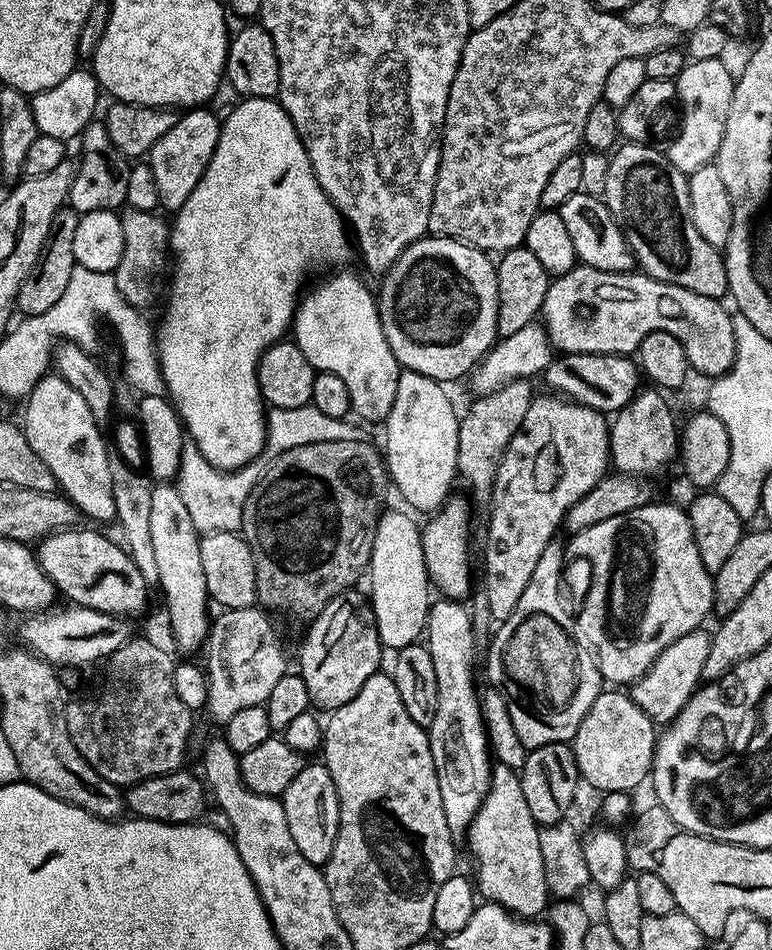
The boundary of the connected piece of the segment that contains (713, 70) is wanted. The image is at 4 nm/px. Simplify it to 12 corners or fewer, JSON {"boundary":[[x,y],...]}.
{"boundary":[[721,58],[685,63],[684,107],[666,147],[679,172],[702,170],[722,146],[734,72]]}

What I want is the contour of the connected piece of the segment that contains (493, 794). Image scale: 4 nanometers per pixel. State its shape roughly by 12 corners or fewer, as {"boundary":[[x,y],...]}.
{"boundary":[[497,763],[468,827],[474,887],[513,916],[550,904],[541,825]]}

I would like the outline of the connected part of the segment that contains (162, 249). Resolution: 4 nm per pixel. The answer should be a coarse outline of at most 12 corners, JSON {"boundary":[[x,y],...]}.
{"boundary":[[128,208],[116,285],[141,310],[166,292],[170,224]]}

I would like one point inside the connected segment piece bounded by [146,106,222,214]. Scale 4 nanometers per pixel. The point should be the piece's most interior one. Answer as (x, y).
(178, 160)

